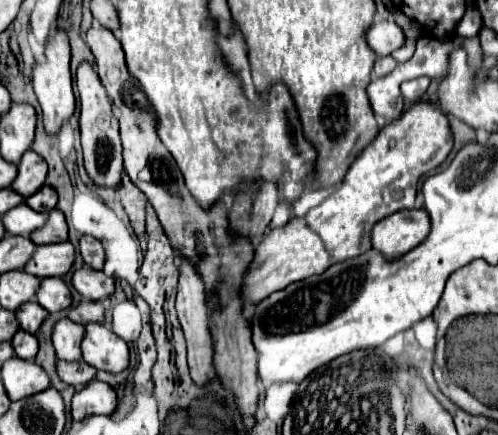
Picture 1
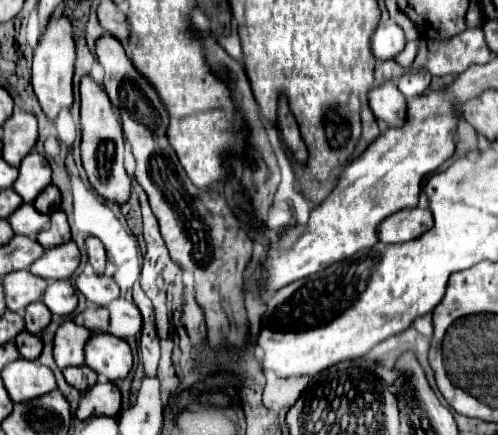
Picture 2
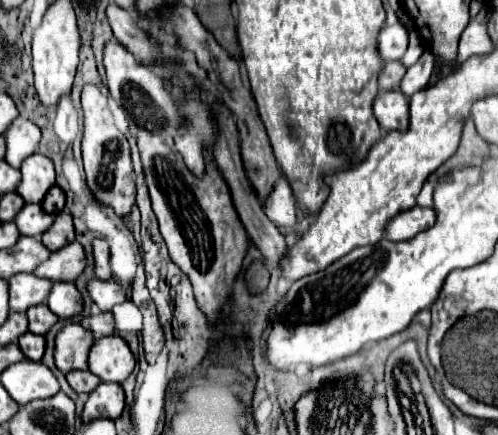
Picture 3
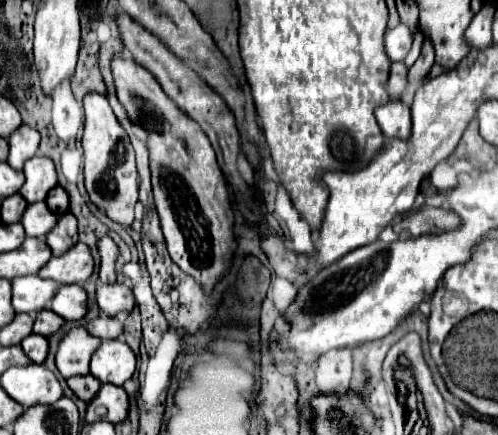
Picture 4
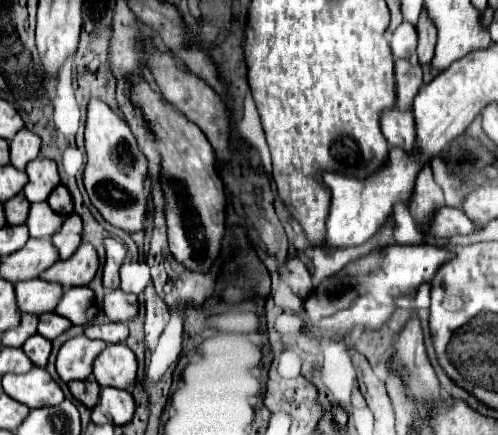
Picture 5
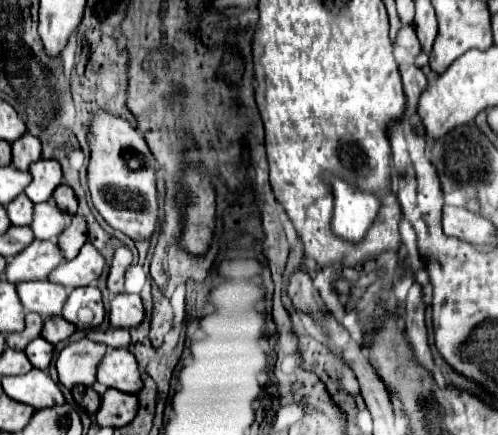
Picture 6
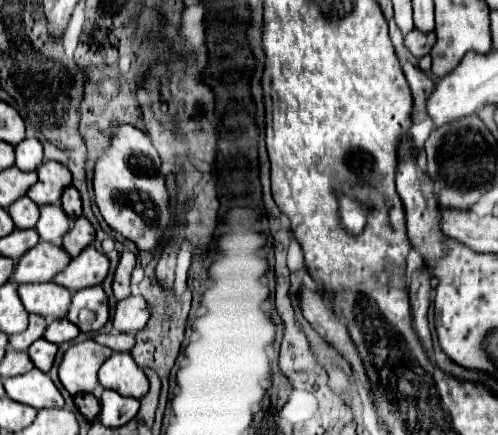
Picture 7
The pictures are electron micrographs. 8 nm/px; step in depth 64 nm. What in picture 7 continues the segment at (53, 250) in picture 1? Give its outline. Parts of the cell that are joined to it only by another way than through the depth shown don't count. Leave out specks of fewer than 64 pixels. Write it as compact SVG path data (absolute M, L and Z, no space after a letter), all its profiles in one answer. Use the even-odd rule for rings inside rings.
M90 244L76 258L72 258L72 262L62 272L58 272L52 280L76 292L82 290L84 286L100 284L108 274L108 268L110 268L110 260Z

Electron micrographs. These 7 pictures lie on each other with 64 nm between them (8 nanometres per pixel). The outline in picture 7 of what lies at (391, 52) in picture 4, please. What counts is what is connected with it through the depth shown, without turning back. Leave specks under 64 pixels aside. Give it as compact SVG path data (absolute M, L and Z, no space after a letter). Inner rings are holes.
M416 28L410 30L408 34L404 34L404 46L406 46L406 48L408 48L416 58L426 56L426 54L430 52L432 44L434 44L434 34L426 36L426 34L418 32Z

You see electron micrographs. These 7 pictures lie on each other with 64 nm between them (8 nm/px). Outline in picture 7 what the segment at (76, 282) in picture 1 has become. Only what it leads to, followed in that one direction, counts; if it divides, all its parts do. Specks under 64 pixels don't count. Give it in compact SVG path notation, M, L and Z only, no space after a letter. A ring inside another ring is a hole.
M128 296L128 298L116 302L112 324L114 324L114 330L118 330L118 332L136 334L138 330L142 330L146 326L148 316L150 316L150 312L148 312L146 300L142 296Z

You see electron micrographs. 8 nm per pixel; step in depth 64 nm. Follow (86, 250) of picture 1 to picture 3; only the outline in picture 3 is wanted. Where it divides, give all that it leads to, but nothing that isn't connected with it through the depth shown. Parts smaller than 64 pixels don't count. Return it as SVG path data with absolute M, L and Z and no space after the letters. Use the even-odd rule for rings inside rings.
M96 238L92 242L92 252L94 252L94 274L100 280L108 280L112 276L110 272L110 250L108 244L102 238Z

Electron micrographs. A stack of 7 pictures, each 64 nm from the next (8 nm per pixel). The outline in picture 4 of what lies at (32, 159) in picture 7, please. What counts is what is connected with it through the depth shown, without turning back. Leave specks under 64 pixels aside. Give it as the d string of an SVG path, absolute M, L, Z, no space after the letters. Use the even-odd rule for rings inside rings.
M20 124L20 128L16 128L10 138L10 156L8 156L8 164L16 170L22 170L24 162L32 156L36 156L38 152L38 144L40 144L40 132L28 124Z

